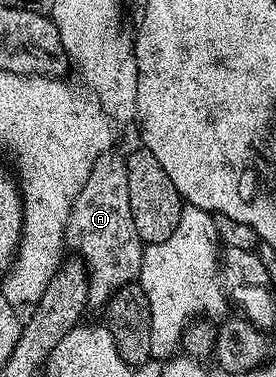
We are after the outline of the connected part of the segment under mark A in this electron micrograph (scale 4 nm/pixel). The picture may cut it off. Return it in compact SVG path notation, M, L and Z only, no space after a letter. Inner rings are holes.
M117 150L105 152L97 159L91 178L87 178L83 190L79 190L79 198L75 198L71 206L65 243L85 262L89 273L90 309L100 309L124 284L138 279L145 249L131 218L125 156Z

